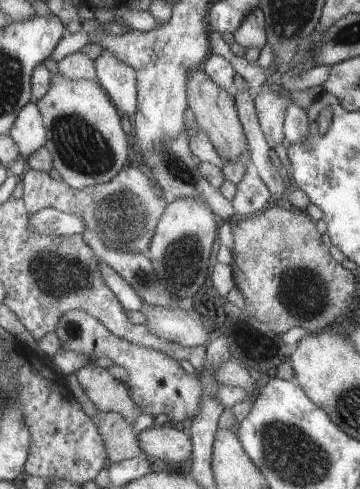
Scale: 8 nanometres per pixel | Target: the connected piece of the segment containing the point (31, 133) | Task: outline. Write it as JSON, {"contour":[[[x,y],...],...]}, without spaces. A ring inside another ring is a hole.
{"contour":[[[28,102],[23,106],[23,110],[16,119],[15,128],[11,132],[18,145],[19,154],[29,157],[39,148],[44,147],[47,141],[46,131],[36,103]]]}

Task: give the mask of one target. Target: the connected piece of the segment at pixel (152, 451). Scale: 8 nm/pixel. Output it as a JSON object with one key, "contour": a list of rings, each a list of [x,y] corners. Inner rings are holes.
{"contour":[[[156,428],[139,432],[137,436],[142,453],[158,460],[165,460],[172,464],[180,464],[191,457],[193,453],[191,438],[182,434],[176,428]]]}

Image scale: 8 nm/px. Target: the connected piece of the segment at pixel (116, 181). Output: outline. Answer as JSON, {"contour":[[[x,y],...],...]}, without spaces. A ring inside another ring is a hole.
{"contour":[[[138,162],[124,167],[111,181],[90,185],[86,189],[72,188],[64,181],[58,182],[48,173],[32,168],[21,175],[21,180],[21,199],[30,214],[52,207],[79,216],[85,222],[85,230],[99,236],[108,248],[136,254],[149,254],[159,222],[171,201],[168,191],[154,184],[156,179],[152,178],[152,170]]]}

